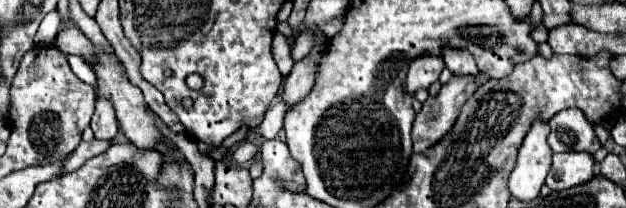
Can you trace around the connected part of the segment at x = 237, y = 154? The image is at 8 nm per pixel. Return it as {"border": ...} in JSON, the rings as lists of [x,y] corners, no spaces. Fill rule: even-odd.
{"border":[[[244,141],[232,154],[232,163],[242,165],[252,159],[257,152],[258,148],[254,144]]]}

